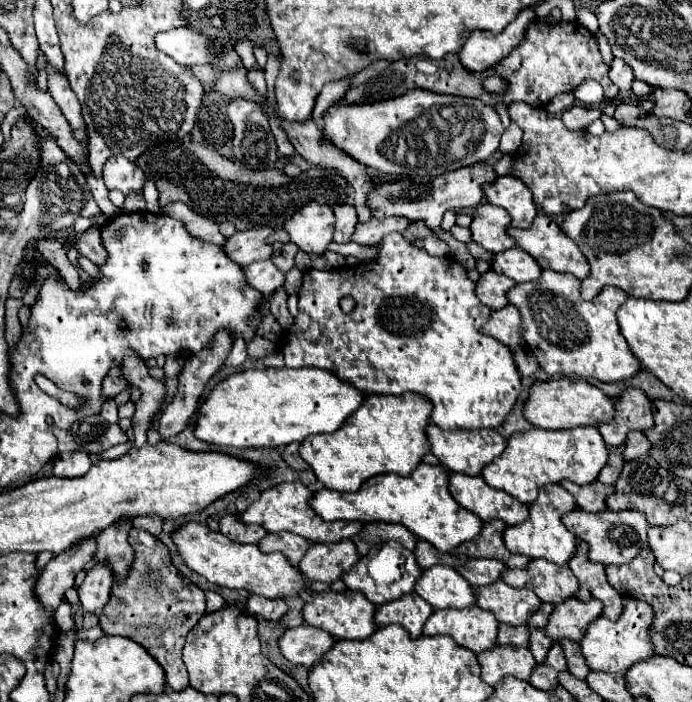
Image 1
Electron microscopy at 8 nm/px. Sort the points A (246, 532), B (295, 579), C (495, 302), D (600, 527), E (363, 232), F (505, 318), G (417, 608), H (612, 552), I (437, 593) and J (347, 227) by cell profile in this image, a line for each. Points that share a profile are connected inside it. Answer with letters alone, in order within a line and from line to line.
A
B
C
D H
E
F
G
I
J

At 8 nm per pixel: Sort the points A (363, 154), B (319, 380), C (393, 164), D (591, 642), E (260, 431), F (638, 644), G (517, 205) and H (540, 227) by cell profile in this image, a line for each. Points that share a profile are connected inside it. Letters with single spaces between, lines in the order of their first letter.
A C
B E
D F
G
H

